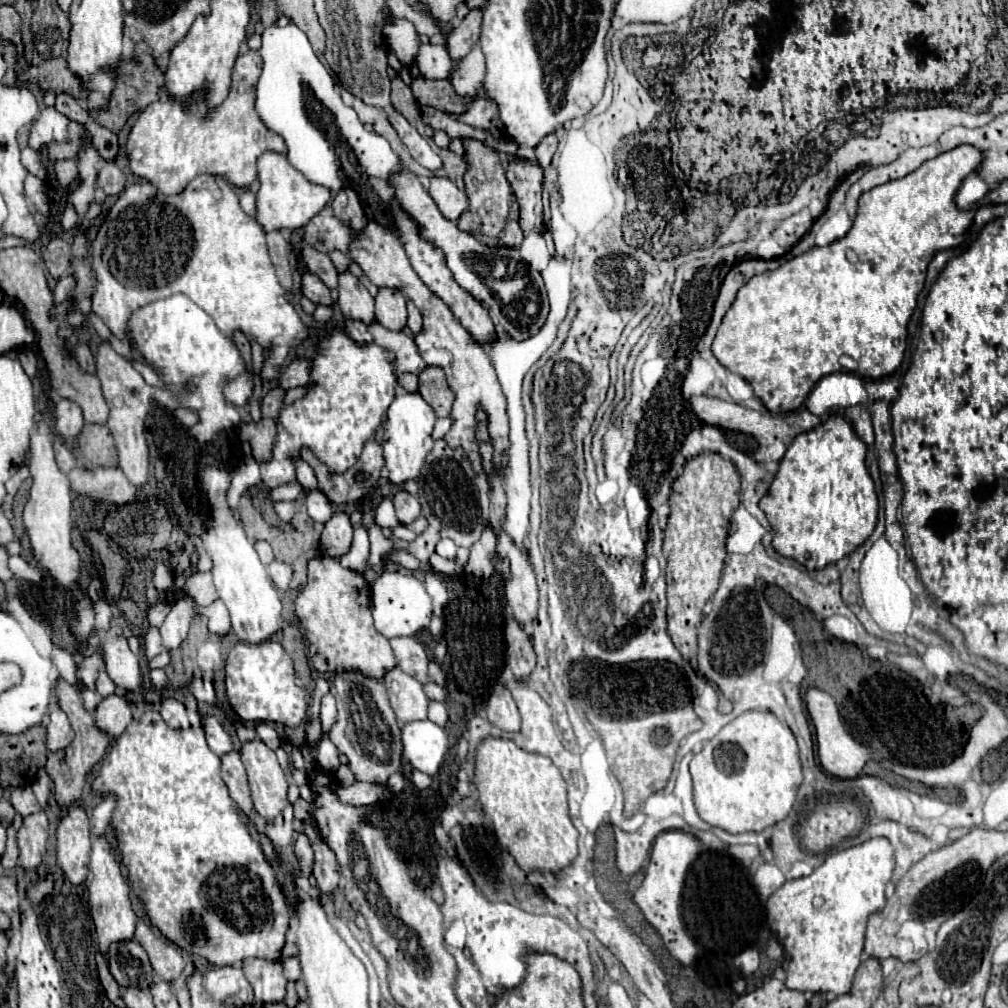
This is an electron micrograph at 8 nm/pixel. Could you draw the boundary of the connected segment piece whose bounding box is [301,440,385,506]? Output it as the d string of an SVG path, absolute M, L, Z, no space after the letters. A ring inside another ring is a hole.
M375 440L365 444L359 462L345 474L331 474L327 466L323 466L323 462L311 456L309 450L305 450L301 458L315 470L315 476L319 480L319 490L329 498L329 502L339 506L365 498L375 488L381 476L381 468L385 464L383 448Z

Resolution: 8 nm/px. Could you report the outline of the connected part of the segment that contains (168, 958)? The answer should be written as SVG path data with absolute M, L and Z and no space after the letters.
M139 920L137 930L135 930L135 940L143 946L143 950L149 954L153 970L163 978L165 982L173 982L181 976L185 968L185 960L181 956L181 950L161 938L161 934L149 926L147 922Z

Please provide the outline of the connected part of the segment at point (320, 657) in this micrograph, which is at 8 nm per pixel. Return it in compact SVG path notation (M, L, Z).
M323 556L309 562L309 580L295 600L295 616L309 642L309 660L319 674L345 670L383 680L397 666L389 640L373 628L369 582L363 574L341 568L337 558Z

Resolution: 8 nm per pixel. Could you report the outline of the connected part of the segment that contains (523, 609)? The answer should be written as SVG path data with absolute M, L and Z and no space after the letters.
M501 532L495 548L495 564L505 578L505 598L507 612L521 624L535 622L539 610L539 592L535 584L535 572L529 562L529 556L523 554L505 532Z

